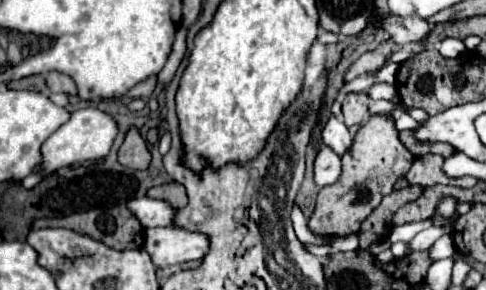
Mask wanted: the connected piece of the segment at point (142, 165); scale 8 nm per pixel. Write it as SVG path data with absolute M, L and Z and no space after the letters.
M133 127L127 137L125 143L119 149L119 163L131 169L147 169L151 161L151 153L143 141L143 137L139 135L139 131Z

